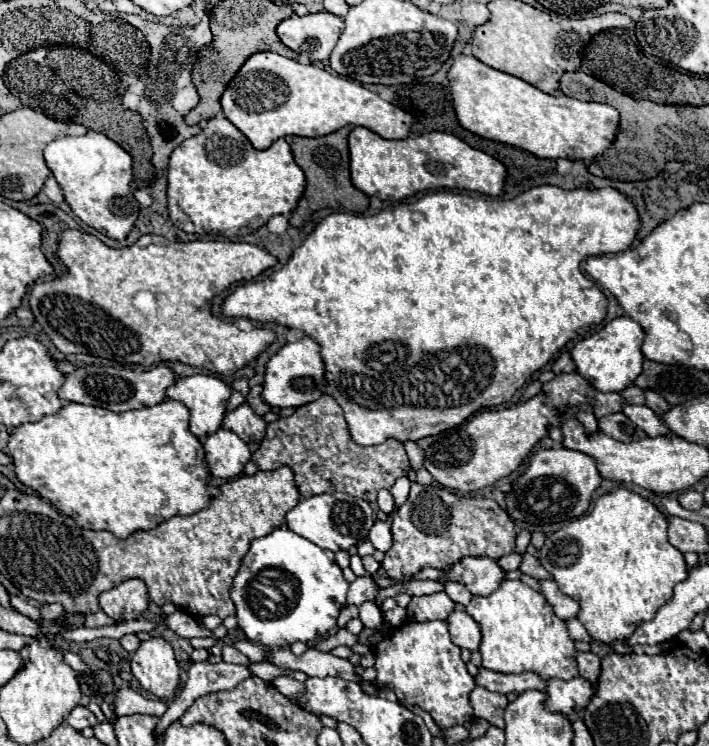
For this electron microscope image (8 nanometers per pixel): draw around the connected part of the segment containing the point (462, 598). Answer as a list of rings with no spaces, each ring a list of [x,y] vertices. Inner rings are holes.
[[[444,582],[444,586],[446,586],[446,594],[448,594],[454,602],[458,602],[458,604],[462,604],[462,606],[468,606],[468,604],[470,604],[470,598],[473,596],[464,585],[458,584],[458,582]]]

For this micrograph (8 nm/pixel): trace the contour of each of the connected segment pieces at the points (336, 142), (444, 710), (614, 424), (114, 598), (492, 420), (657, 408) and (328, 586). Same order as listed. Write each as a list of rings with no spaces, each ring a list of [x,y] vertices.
[[[344,126],[332,134],[320,136],[320,138],[300,138],[300,136],[288,136],[288,144],[292,148],[292,156],[296,164],[304,170],[306,176],[306,190],[296,206],[296,210],[290,214],[290,224],[300,228],[312,212],[320,208],[338,208],[346,212],[362,214],[368,208],[368,196],[354,188],[348,172],[348,134],[352,126]]]
[[[406,620],[374,646],[374,656],[374,684],[392,690],[398,702],[406,708],[418,706],[428,712],[440,730],[448,730],[474,720],[470,692],[476,688],[476,682],[462,662],[460,648],[450,640],[446,620]]]
[[[622,412],[600,418],[598,426],[606,436],[610,436],[618,442],[636,442],[636,440],[646,438],[646,432],[642,428],[638,428],[636,424],[632,424]]]
[[[140,578],[124,580],[100,594],[102,610],[116,620],[136,620],[148,608],[148,588]]]
[[[536,394],[534,398],[512,408],[476,412],[460,428],[446,430],[438,436],[438,440],[426,450],[424,468],[444,488],[474,492],[516,472],[522,466],[524,458],[530,456],[532,448],[548,436],[548,428],[560,428],[566,420],[576,418],[580,410],[582,406],[548,408],[548,404],[544,404],[544,394]]]
[[[646,390],[646,406],[652,408],[658,416],[662,416],[670,408],[670,404],[658,392],[652,392],[652,390]]]
[[[276,528],[272,534],[252,540],[250,550],[242,560],[240,572],[234,578],[230,596],[236,604],[240,628],[244,630],[248,640],[268,648],[284,648],[296,640],[308,644],[326,636],[336,626],[340,610],[346,606],[346,592],[348,582],[344,580],[342,570],[330,550],[312,544],[310,540],[298,536],[288,528]]]

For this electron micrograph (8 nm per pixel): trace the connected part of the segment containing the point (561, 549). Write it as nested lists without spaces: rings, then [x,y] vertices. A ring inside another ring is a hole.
[[[618,488],[600,496],[594,510],[574,518],[568,526],[548,534],[538,560],[552,574],[560,590],[572,596],[580,604],[578,620],[584,624],[588,634],[602,642],[626,640],[638,622],[652,620],[660,606],[672,600],[672,588],[688,576],[684,554],[668,542],[668,518],[650,500],[638,496],[632,490]]]

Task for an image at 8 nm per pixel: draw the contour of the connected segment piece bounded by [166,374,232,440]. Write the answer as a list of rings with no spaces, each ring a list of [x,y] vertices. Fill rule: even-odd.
[[[194,374],[180,378],[166,390],[166,396],[178,400],[190,410],[190,432],[200,440],[222,428],[226,416],[226,404],[230,400],[232,386],[210,374]]]

